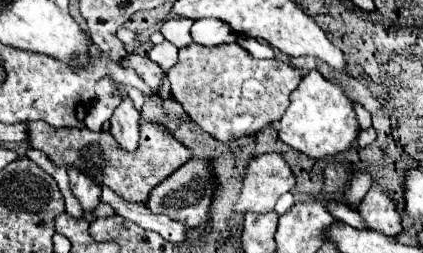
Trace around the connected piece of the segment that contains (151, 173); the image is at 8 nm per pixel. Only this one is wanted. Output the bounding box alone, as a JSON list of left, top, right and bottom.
[26,120,192,202]

